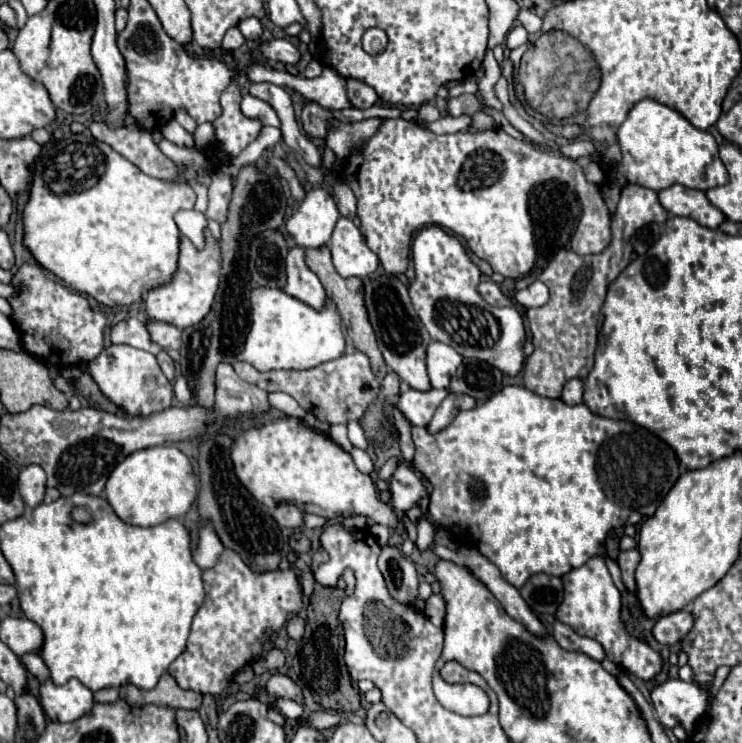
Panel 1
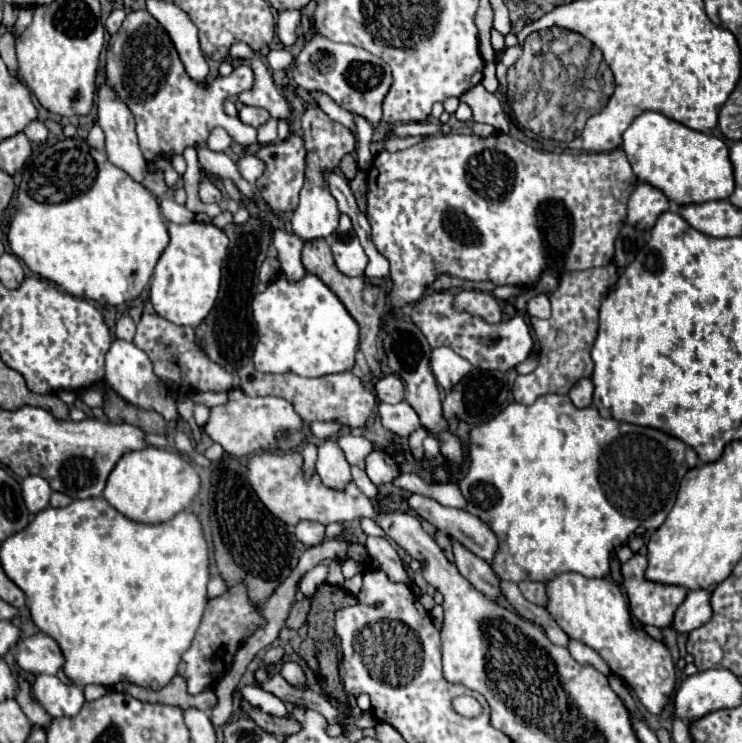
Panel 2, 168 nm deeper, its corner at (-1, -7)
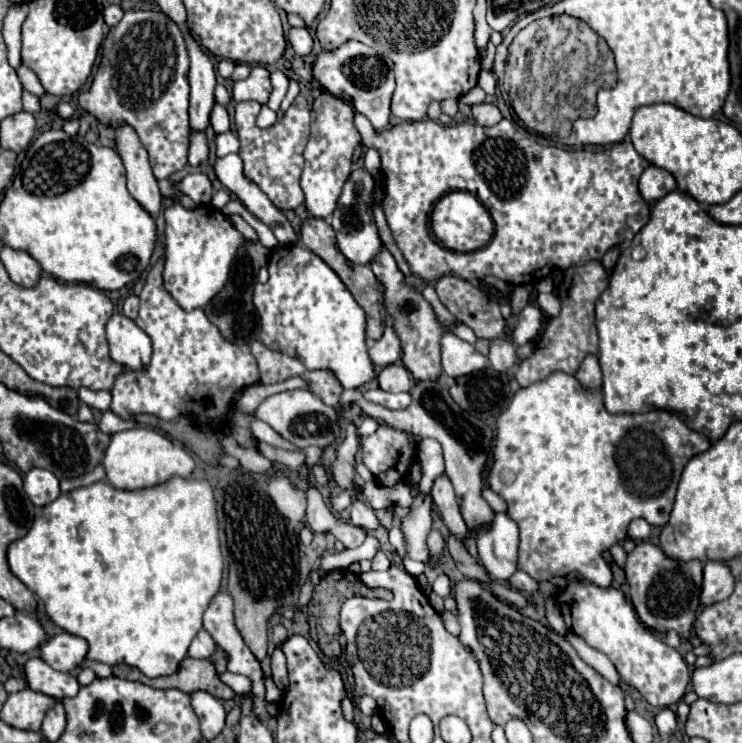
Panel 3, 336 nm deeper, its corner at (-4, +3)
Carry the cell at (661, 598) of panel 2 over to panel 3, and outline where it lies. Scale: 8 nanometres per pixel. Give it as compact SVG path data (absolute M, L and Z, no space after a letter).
M638 543L630 553L624 565L626 581L630 585L630 599L640 617L640 621L658 631L666 633L674 629L680 637L688 637L696 609L700 607L700 587L702 587L702 563L700 561L674 561L668 559L660 547L652 543Z

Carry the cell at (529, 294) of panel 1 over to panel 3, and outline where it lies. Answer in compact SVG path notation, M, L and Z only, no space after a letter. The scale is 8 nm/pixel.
M540 293L536 303L538 303L541 311L544 311L546 317L554 317L554 315L560 313L560 301L554 293Z

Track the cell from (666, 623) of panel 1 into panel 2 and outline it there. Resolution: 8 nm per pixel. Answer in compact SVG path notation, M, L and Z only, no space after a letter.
M709 589L689 591L683 605L677 609L677 615L673 619L673 629L677 633L689 633L707 623L711 615L713 615L711 591Z

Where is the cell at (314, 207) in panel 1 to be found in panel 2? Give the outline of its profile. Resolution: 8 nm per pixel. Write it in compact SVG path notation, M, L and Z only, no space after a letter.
M311 107L305 111L303 119L303 139L305 139L305 147L307 147L307 157L305 157L305 185L301 189L299 195L299 205L293 213L291 225L293 225L293 233L297 237L301 237L303 241L313 241L313 239L325 239L329 237L339 223L339 209L337 209L337 201L333 199L331 191L329 191L329 183L325 179L327 173L335 171L343 159L343 155L353 153L355 151L355 135L335 123L333 119L329 119L327 113L323 113L319 107Z

